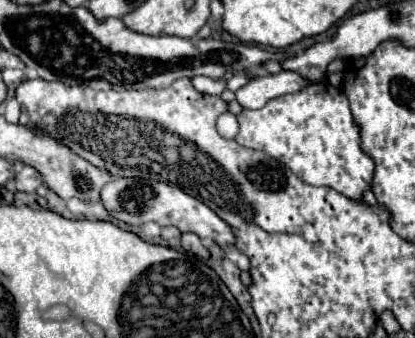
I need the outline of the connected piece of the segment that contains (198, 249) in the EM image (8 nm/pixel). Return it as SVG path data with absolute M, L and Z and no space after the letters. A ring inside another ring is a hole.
M193 232L181 234L181 246L183 246L185 252L191 252L191 254L195 254L199 258L209 258L209 250L201 244L201 238L197 234L193 234Z

